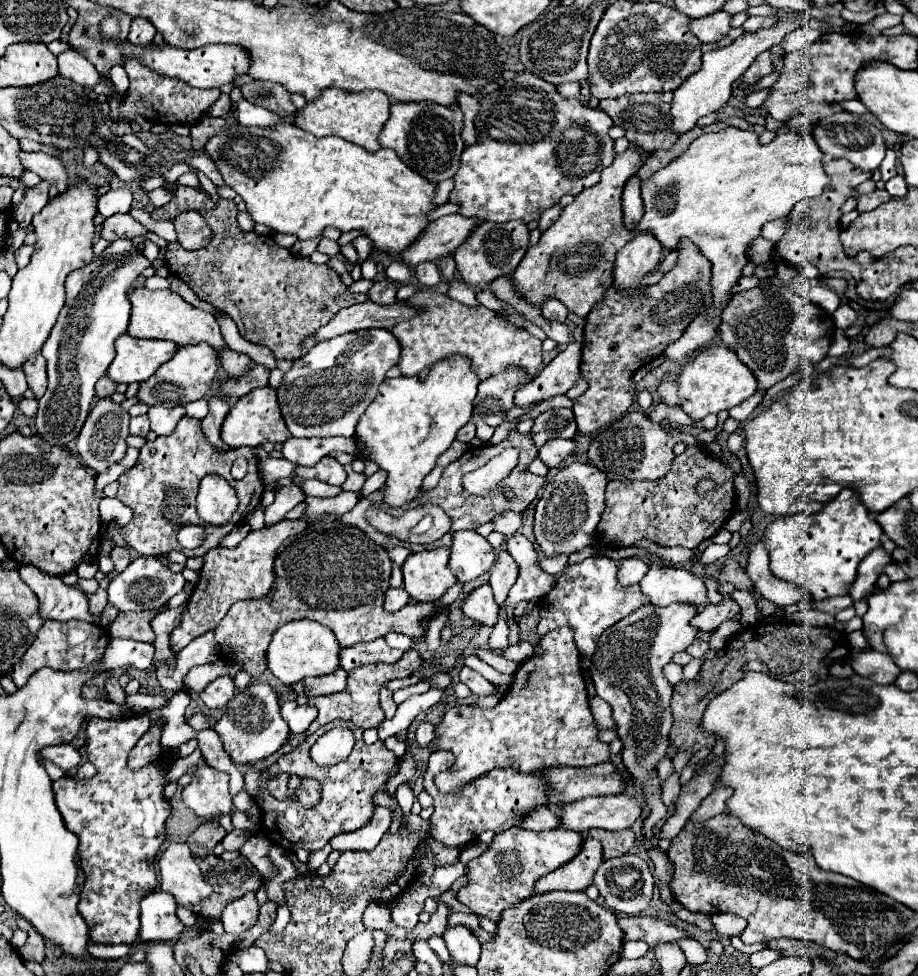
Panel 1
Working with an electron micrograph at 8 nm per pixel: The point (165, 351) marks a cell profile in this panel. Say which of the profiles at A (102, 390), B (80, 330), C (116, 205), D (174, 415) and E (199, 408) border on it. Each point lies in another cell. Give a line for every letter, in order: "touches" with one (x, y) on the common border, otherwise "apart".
A: touches (111, 379)
B: touches (115, 352)
C: apart
D: apart
E: apart

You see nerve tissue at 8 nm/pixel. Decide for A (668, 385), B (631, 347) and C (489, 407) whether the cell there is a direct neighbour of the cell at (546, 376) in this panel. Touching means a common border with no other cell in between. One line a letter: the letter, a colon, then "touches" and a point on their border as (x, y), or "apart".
A: apart
B: touches (581, 359)
C: touches (517, 389)

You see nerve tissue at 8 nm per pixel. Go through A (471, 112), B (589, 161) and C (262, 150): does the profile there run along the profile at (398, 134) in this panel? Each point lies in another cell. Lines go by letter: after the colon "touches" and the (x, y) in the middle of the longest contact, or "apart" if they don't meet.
A: touches (462, 125)
B: touches (459, 161)
C: touches (408, 165)

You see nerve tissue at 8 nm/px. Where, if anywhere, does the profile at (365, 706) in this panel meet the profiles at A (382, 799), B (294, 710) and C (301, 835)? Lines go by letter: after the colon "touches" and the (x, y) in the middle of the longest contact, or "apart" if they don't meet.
A: apart
B: touches (316, 715)
C: touches (335, 721)

